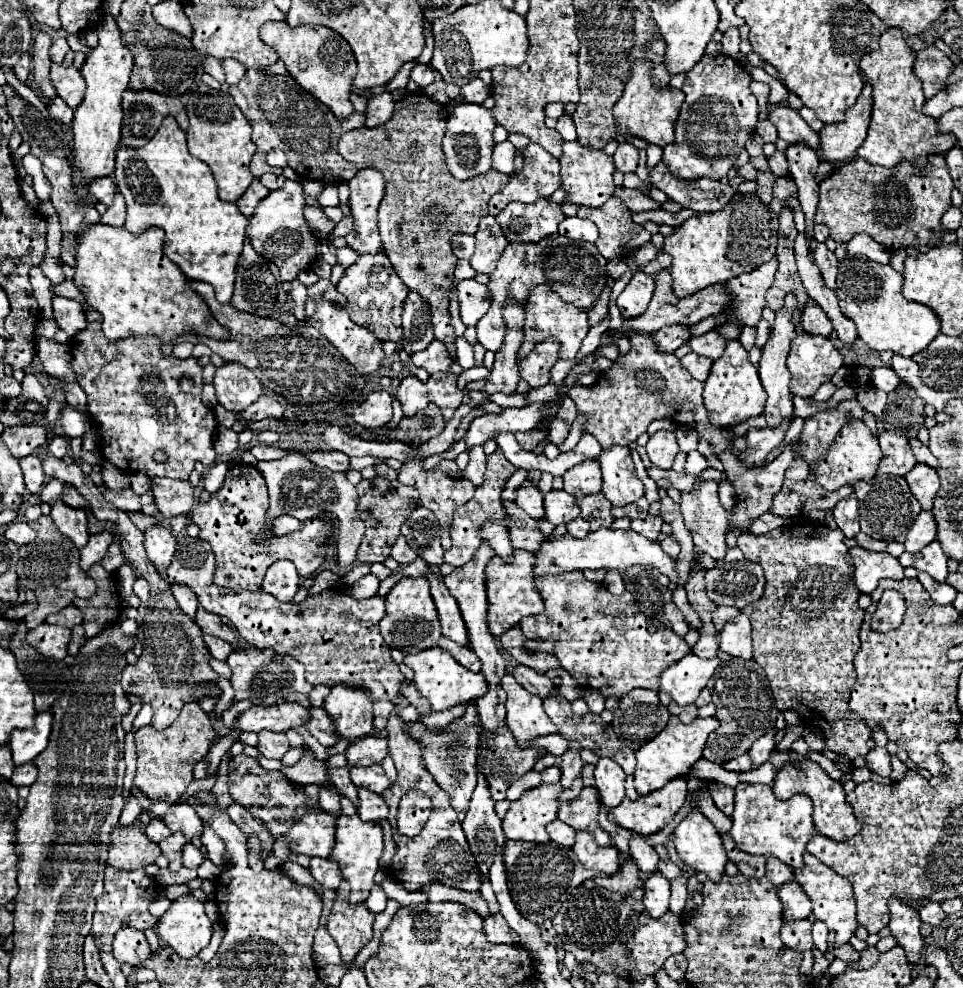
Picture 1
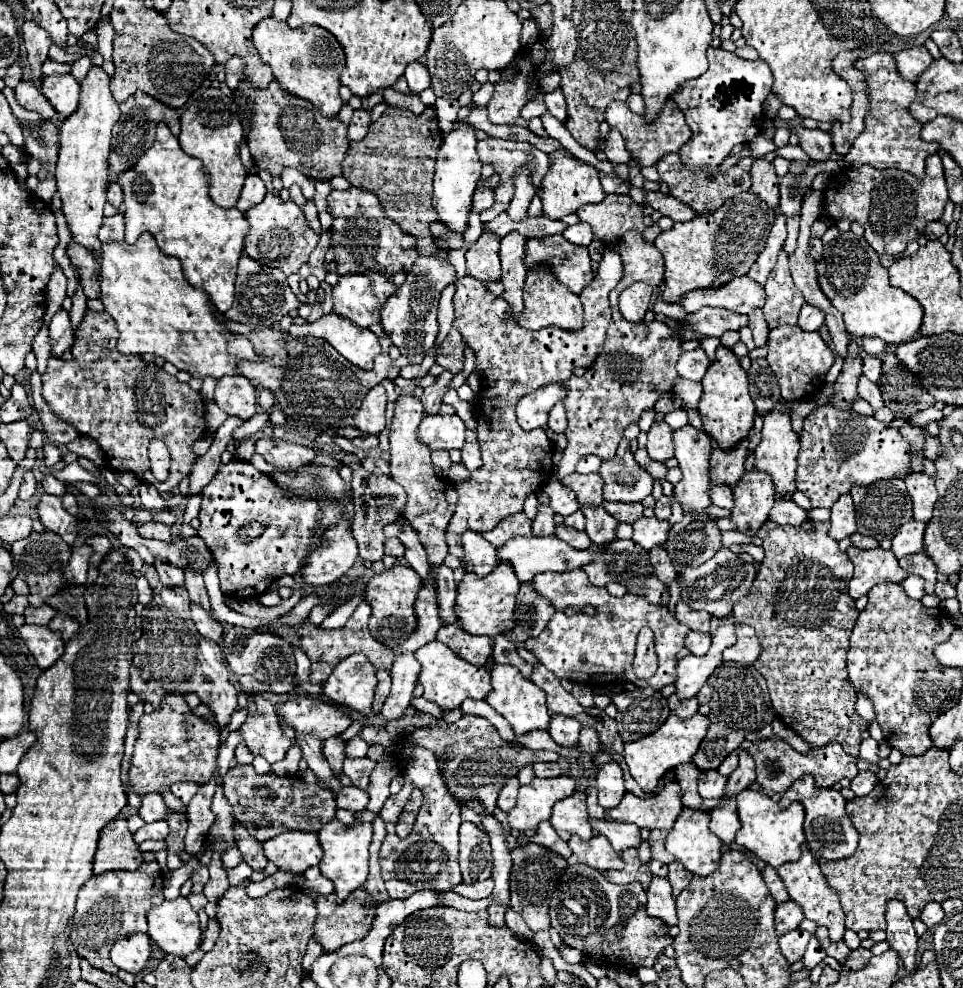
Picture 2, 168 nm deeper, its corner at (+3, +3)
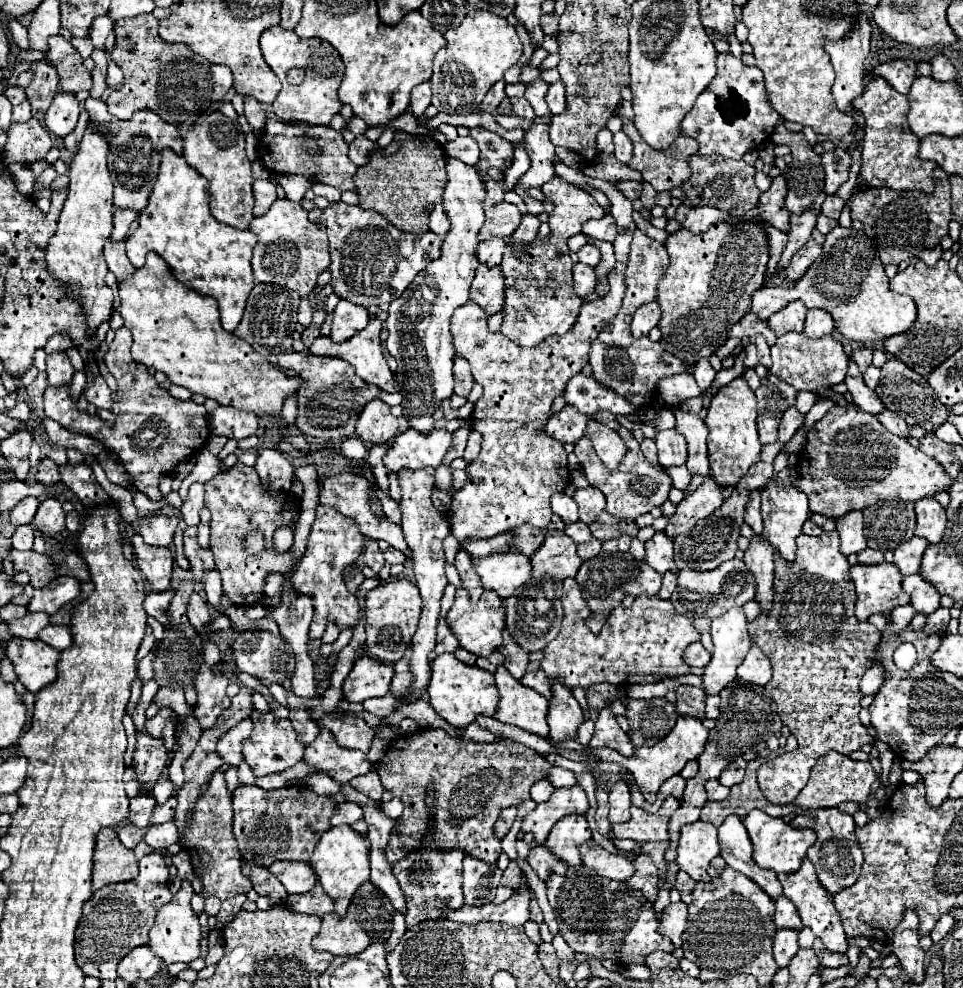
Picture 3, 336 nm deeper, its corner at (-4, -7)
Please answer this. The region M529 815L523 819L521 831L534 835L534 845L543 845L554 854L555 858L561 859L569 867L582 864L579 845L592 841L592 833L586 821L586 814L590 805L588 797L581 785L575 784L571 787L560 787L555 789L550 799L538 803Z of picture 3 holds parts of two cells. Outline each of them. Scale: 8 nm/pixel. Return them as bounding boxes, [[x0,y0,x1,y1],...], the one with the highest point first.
[[521,784,590,845],[544,815,592,867]]

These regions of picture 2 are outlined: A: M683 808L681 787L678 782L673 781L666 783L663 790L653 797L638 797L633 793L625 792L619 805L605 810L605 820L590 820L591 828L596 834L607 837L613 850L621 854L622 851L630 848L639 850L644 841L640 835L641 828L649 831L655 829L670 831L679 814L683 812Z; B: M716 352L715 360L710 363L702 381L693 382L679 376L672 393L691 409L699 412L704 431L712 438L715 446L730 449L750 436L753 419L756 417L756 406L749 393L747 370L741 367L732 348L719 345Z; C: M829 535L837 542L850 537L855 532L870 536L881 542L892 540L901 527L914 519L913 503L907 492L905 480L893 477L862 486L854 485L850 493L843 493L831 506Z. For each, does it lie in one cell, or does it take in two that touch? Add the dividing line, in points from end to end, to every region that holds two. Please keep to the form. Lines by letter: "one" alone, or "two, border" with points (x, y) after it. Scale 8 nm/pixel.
A: two, border (605, 820), (635, 823), (640, 828)
B: two, border (700, 382), (701, 394), (697, 404), (698, 410)
C: two, border (850, 493), (854, 512), (857, 531)

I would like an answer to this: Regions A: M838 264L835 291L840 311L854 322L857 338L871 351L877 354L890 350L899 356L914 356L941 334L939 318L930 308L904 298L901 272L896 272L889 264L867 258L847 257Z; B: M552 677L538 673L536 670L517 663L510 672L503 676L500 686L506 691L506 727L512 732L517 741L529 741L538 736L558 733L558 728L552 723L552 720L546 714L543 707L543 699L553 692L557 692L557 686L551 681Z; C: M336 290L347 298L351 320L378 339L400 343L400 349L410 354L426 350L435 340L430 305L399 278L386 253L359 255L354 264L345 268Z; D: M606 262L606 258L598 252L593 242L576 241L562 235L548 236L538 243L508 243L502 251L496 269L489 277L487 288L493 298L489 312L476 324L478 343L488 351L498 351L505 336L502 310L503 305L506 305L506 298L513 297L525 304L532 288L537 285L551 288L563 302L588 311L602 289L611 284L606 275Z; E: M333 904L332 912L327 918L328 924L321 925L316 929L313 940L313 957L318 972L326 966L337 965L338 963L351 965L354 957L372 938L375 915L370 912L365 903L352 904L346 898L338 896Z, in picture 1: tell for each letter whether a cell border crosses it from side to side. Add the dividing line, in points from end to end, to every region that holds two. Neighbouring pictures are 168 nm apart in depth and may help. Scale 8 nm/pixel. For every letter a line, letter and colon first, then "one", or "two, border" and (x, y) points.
A: one
B: two, border (510, 671), (523, 687), (542, 699)
C: two, border (411, 292), (402, 304), (400, 342)
D: one
E: two, border (326, 925), (325, 929), (335, 941), (341, 962)

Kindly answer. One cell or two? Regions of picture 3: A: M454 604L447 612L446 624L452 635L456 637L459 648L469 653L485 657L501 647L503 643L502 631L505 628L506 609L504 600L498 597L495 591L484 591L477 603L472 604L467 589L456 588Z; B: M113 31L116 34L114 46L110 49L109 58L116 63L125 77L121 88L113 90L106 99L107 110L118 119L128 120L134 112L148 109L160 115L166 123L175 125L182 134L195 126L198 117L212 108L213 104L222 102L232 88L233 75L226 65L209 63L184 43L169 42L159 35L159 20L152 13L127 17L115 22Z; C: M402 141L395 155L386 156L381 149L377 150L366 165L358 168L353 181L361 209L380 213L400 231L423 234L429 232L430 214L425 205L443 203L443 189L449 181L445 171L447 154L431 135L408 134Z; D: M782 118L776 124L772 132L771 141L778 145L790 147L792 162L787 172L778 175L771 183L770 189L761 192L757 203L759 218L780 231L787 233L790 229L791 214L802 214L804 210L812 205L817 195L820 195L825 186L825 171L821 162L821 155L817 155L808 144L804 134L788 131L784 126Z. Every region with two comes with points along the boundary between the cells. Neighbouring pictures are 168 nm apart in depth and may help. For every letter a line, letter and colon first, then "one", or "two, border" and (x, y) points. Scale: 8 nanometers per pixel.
A: one
B: one
C: one
D: two, border (783, 174), (782, 176), (786, 181), (784, 204), (790, 214)

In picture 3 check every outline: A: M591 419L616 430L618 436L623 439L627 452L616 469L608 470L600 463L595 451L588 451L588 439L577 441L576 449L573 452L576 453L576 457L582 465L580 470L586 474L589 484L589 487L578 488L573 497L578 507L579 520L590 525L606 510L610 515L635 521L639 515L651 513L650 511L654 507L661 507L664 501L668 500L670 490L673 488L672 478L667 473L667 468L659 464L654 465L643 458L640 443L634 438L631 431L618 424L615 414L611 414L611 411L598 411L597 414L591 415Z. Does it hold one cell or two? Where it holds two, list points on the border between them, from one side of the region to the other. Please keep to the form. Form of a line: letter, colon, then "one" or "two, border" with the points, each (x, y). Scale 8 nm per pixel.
A: two, border (589, 486), (595, 486), (603, 494), (605, 509)

